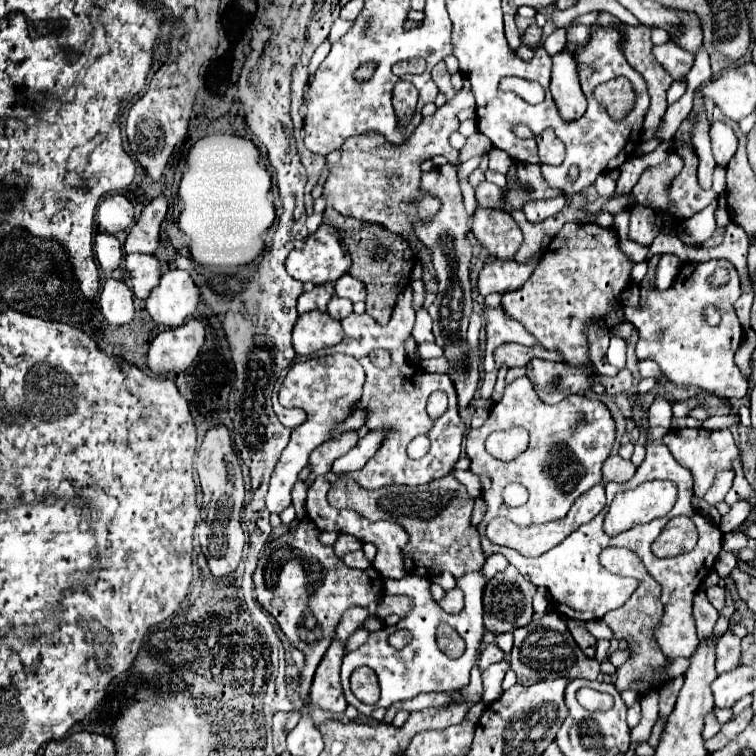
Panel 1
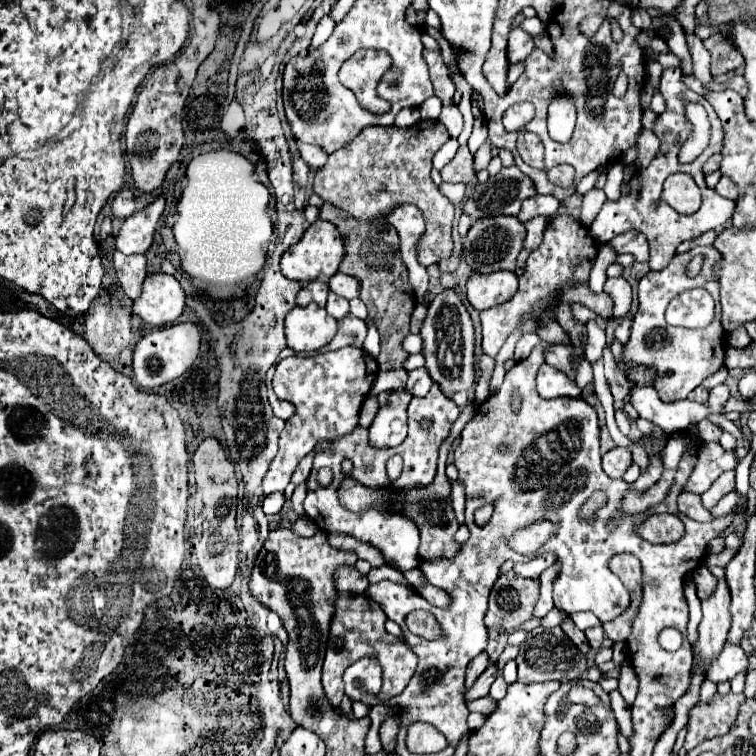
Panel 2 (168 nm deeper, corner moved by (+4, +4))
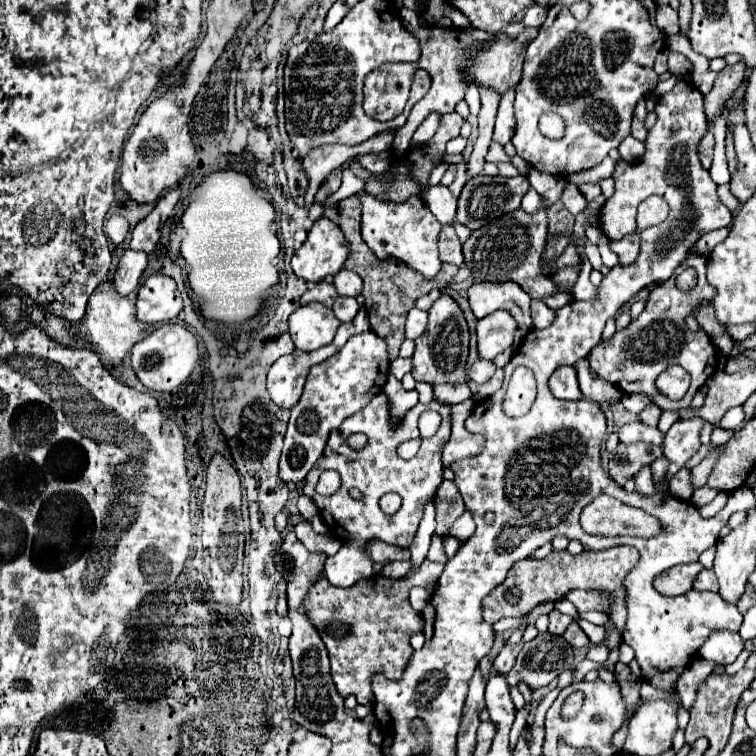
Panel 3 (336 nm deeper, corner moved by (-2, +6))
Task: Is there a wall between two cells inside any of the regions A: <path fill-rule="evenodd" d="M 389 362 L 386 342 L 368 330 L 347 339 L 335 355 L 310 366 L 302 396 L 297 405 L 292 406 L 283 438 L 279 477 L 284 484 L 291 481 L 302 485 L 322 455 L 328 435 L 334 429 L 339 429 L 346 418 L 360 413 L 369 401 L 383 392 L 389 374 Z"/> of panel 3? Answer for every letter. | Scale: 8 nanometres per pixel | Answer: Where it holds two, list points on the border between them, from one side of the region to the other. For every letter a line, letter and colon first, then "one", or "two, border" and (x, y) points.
A: one

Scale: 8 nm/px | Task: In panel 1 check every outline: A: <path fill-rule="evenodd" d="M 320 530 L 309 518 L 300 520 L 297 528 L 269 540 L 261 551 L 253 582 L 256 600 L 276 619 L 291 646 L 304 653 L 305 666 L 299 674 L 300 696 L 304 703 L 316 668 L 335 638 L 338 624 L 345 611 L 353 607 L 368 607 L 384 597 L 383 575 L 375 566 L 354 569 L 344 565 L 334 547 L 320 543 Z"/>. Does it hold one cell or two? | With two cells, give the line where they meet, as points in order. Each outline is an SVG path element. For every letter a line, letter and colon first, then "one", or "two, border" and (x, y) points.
A: one

